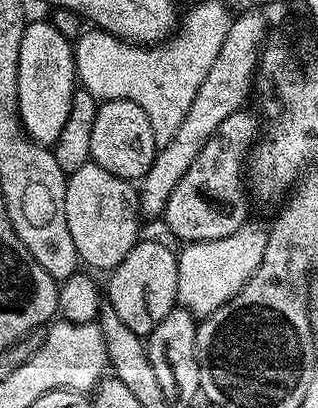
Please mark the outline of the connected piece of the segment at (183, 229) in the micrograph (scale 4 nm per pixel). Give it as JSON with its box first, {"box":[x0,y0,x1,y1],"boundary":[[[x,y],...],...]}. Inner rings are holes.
{"box":[162,108,258,243],"boundary":[[[245,108],[234,112],[234,116],[226,116],[226,120],[218,124],[218,132],[210,136],[206,148],[198,152],[194,164],[186,168],[182,180],[174,184],[174,192],[170,192],[162,222],[168,225],[174,237],[181,238],[181,243],[218,240],[238,232],[249,221],[250,194],[246,189],[246,163],[252,147],[258,142],[257,115],[252,115],[250,110]]]}

